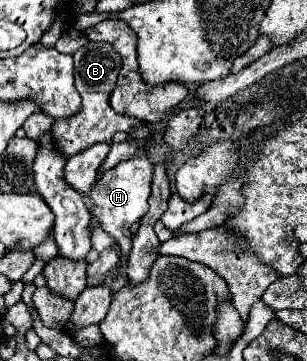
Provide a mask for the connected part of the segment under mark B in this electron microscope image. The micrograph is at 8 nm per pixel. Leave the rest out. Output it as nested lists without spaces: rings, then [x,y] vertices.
[[[89,43],[81,49],[77,49],[73,53],[73,59],[75,59],[75,87],[83,99],[83,111],[79,115],[75,115],[75,119],[55,121],[55,127],[51,129],[55,151],[59,151],[63,157],[73,157],[99,141],[111,143],[111,137],[117,131],[129,133],[143,123],[135,117],[115,115],[109,107],[109,93],[113,91],[113,87],[117,83],[117,73],[121,67],[119,55],[115,55],[115,51],[111,49],[109,43]]]

